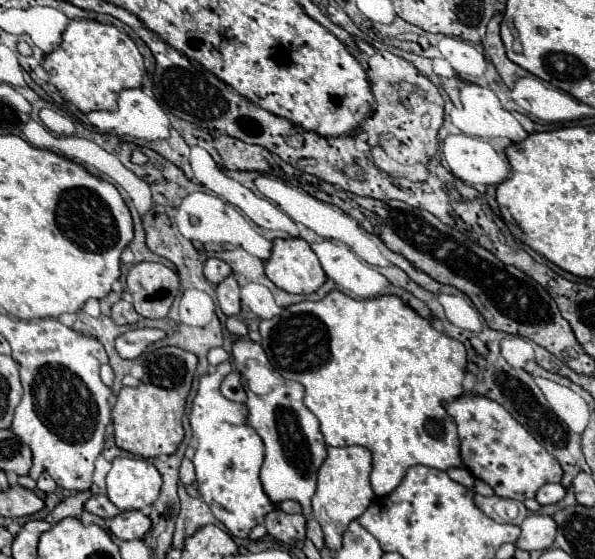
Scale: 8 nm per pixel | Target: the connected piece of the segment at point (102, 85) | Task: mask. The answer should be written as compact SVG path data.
M71 20L63 32L61 46L45 56L43 68L49 74L49 84L83 114L93 110L115 110L117 92L139 88L143 80L143 56L135 42L115 26L99 24L95 20Z

